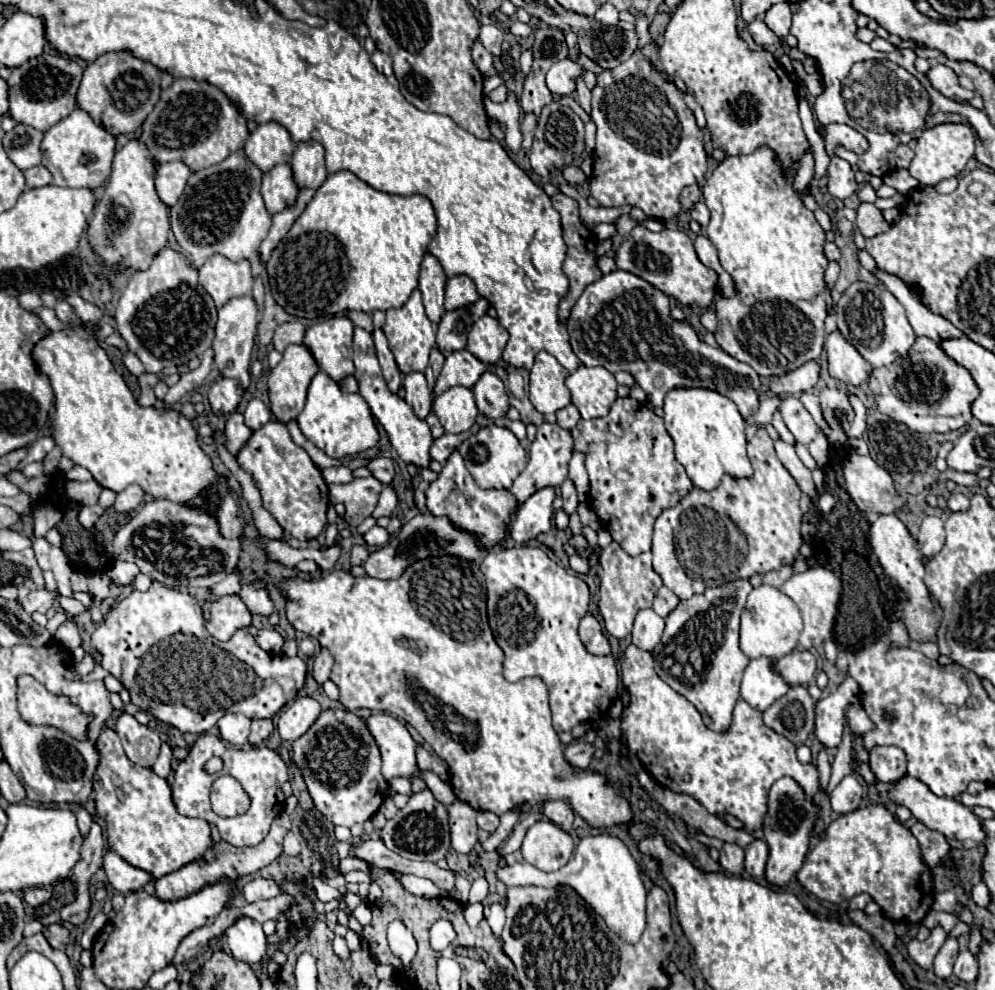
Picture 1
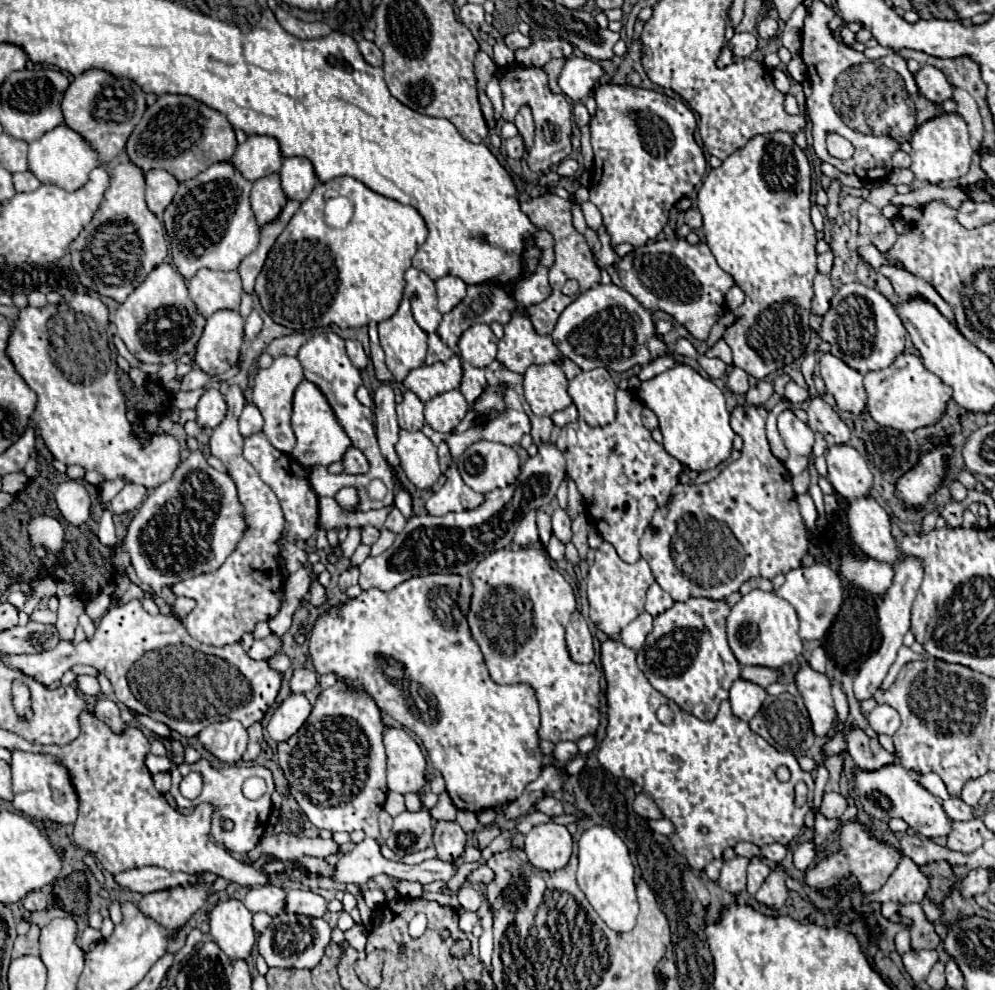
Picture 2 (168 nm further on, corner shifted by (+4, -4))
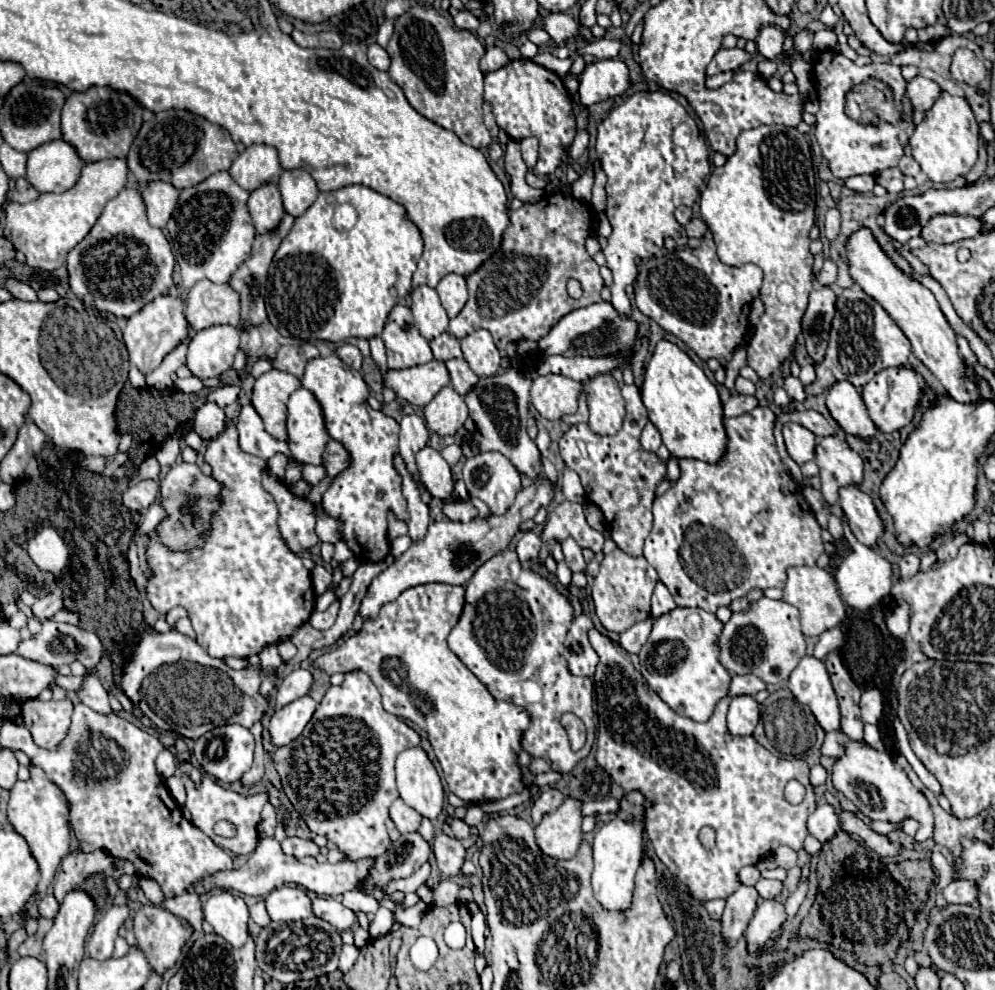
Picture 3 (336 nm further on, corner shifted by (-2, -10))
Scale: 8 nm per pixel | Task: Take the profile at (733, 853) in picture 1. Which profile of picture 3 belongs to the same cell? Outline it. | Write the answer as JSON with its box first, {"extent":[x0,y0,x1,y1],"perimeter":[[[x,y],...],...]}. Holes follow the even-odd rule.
{"extent":[722,885,758,945],"perimeter":[[[740,885],[726,899],[726,909],[722,915],[722,935],[732,945],[738,941],[738,937],[744,933],[748,921],[752,919],[754,909],[756,909],[756,899],[758,899],[756,889],[748,887],[748,885]]]}

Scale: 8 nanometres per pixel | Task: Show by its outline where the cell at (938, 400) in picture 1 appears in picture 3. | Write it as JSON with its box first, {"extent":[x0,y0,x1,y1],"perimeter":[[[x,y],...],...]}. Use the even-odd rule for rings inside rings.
{"extent":[862,367,928,433],"perimeter":[[[896,367],[896,369],[884,369],[876,373],[862,387],[862,399],[868,407],[874,425],[884,433],[894,433],[912,421],[924,391],[928,391],[928,383],[920,373],[916,373],[912,367]]]}

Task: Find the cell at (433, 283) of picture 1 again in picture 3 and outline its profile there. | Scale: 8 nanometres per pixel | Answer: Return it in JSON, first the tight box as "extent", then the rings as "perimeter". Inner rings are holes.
{"extent":[412,285,448,339],"perimeter":[[[420,285],[412,291],[412,313],[416,327],[420,329],[422,337],[434,339],[448,329],[448,315],[440,303],[436,289],[428,285]]]}

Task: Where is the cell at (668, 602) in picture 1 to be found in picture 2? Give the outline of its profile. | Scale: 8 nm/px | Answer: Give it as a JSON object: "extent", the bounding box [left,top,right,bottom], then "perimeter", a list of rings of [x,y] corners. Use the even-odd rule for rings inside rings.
{"extent":[646,583,674,617],"perimeter":[[[654,583],[654,585],[648,589],[646,611],[648,611],[652,617],[660,615],[662,611],[670,609],[672,605],[674,605],[674,599],[672,599],[664,589],[660,589],[660,585],[658,585],[658,583]]]}

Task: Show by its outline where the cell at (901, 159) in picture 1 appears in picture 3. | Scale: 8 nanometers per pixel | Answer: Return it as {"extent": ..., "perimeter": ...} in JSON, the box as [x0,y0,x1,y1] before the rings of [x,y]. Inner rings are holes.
{"extent":[898,155,920,177],"perimeter":[[[904,155],[902,159],[900,159],[900,163],[898,163],[898,169],[904,173],[904,175],[912,175],[912,177],[916,177],[916,175],[920,175],[920,165],[912,157],[908,157],[908,155]]]}

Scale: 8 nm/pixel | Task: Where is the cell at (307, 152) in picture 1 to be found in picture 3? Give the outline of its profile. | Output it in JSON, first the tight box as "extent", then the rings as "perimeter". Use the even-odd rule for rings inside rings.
{"extent":[280,169,318,217],"perimeter":[[[290,169],[284,171],[280,177],[280,193],[284,199],[284,209],[292,217],[300,217],[306,213],[306,209],[316,201],[318,187],[312,175],[304,169]]]}

